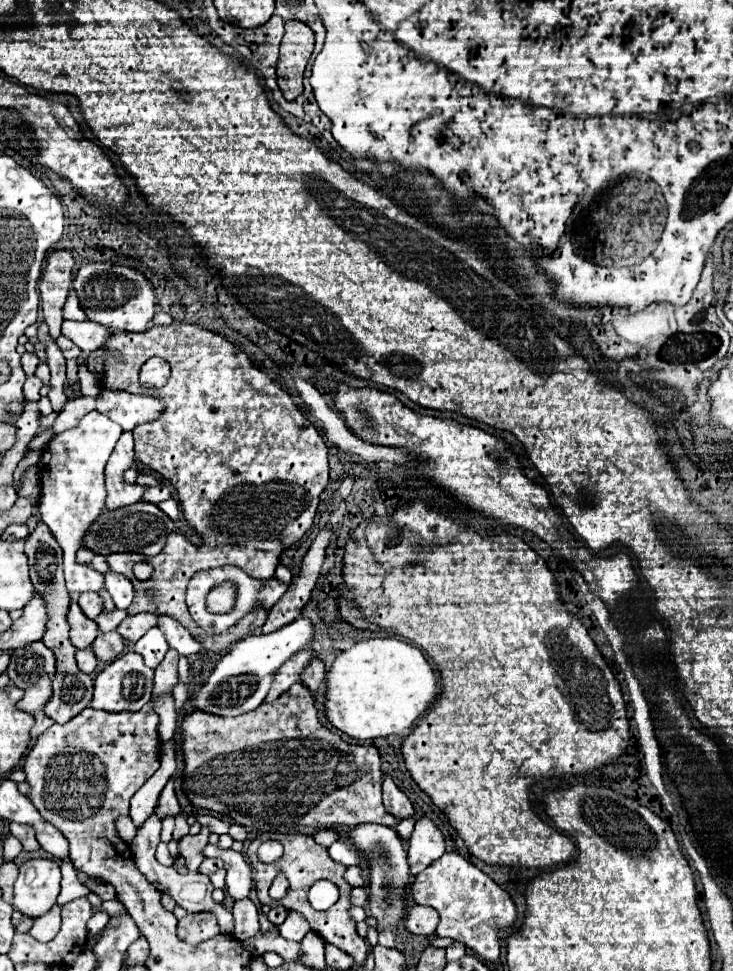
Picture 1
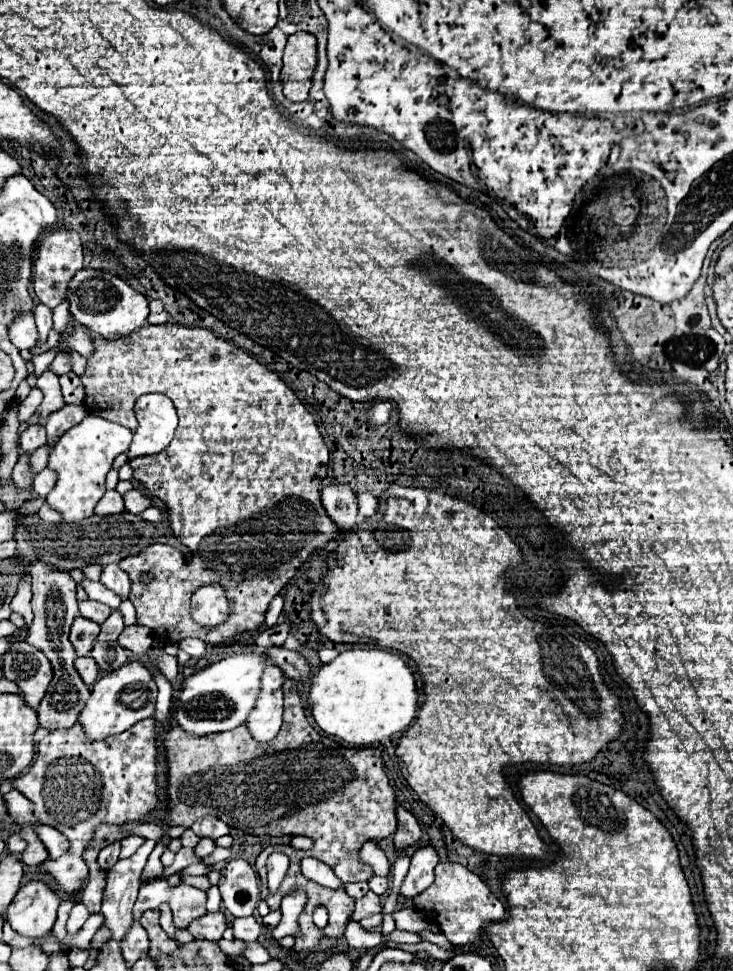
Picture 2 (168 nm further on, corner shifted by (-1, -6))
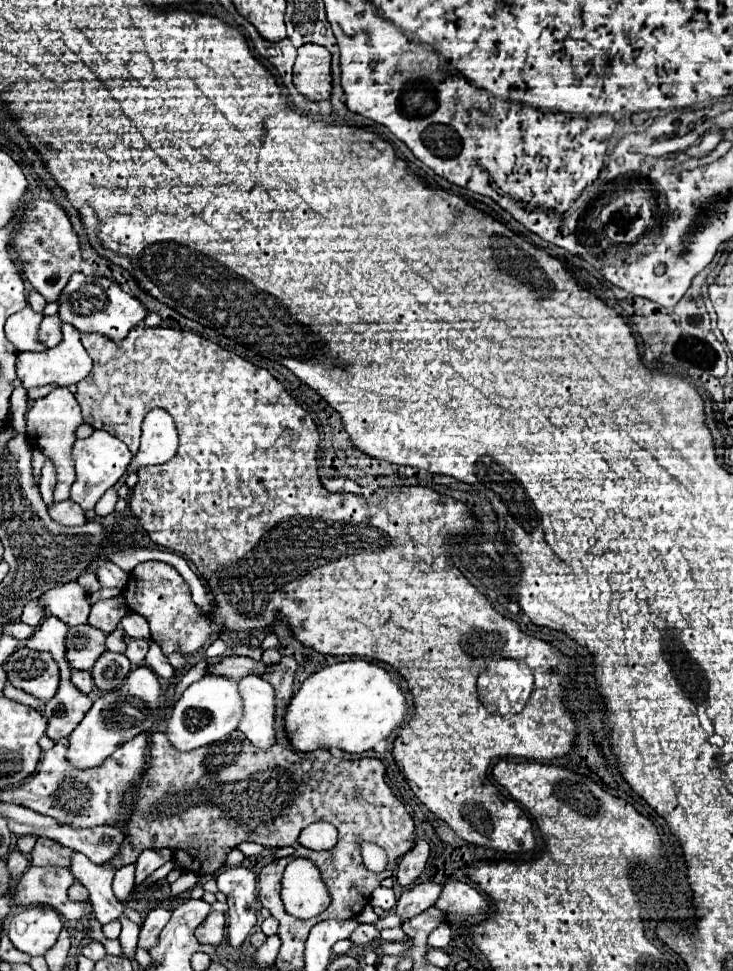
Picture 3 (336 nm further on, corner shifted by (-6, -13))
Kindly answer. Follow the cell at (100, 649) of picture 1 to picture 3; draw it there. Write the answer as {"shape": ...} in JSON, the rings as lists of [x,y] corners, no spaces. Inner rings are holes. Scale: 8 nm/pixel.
{"shape":[[[106,650],[94,664],[92,668],[92,676],[94,676],[94,684],[104,690],[116,690],[118,686],[122,686],[122,682],[126,680],[126,676],[130,674],[130,660],[124,654],[116,654]]]}

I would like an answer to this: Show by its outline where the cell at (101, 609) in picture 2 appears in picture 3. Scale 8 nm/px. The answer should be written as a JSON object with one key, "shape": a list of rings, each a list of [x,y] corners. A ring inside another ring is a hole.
{"shape":[[[102,600],[102,602],[92,604],[88,624],[102,630],[104,634],[110,634],[118,626],[124,614],[126,614],[126,608],[118,606],[116,600]]]}

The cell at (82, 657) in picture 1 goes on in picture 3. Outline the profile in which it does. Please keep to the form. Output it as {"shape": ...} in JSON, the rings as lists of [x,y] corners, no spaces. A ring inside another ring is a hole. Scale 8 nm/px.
{"shape":[[[74,670],[74,672],[72,672],[72,682],[74,682],[74,686],[78,686],[78,690],[82,690],[84,694],[92,692],[92,688],[94,688],[94,678],[92,678],[90,672]]]}

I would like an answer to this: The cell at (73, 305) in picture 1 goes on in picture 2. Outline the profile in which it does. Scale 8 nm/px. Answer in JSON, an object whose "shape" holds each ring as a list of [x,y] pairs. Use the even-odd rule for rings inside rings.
{"shape":[[[63,301],[53,309],[53,327],[61,333],[65,329],[65,323],[69,323],[71,313],[69,313],[69,303]]]}

